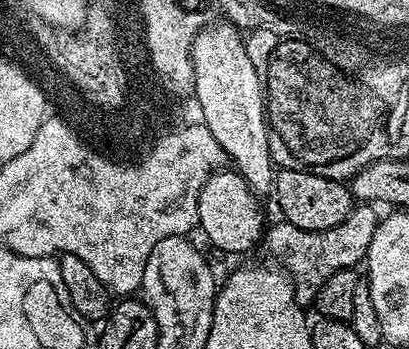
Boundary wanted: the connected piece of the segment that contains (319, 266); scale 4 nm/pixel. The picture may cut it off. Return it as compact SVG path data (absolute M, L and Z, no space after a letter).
M358 204L351 210L344 224L336 224L336 228L327 230L305 230L296 228L296 224L278 220L274 227L267 229L264 234L264 246L270 249L274 258L279 258L281 269L288 275L294 285L296 300L303 304L313 303L314 295L332 276L341 270L355 269L365 259L368 244L372 244L372 236L376 236L376 228L380 214L374 211L370 204Z

